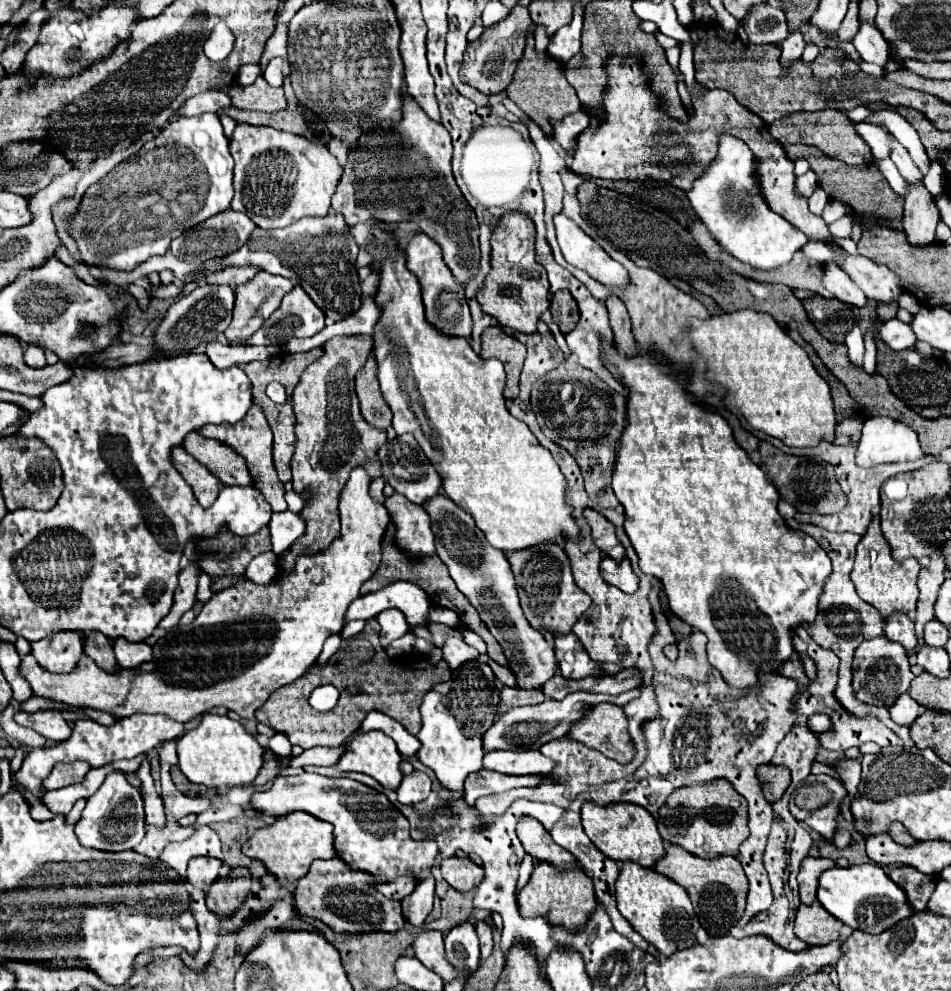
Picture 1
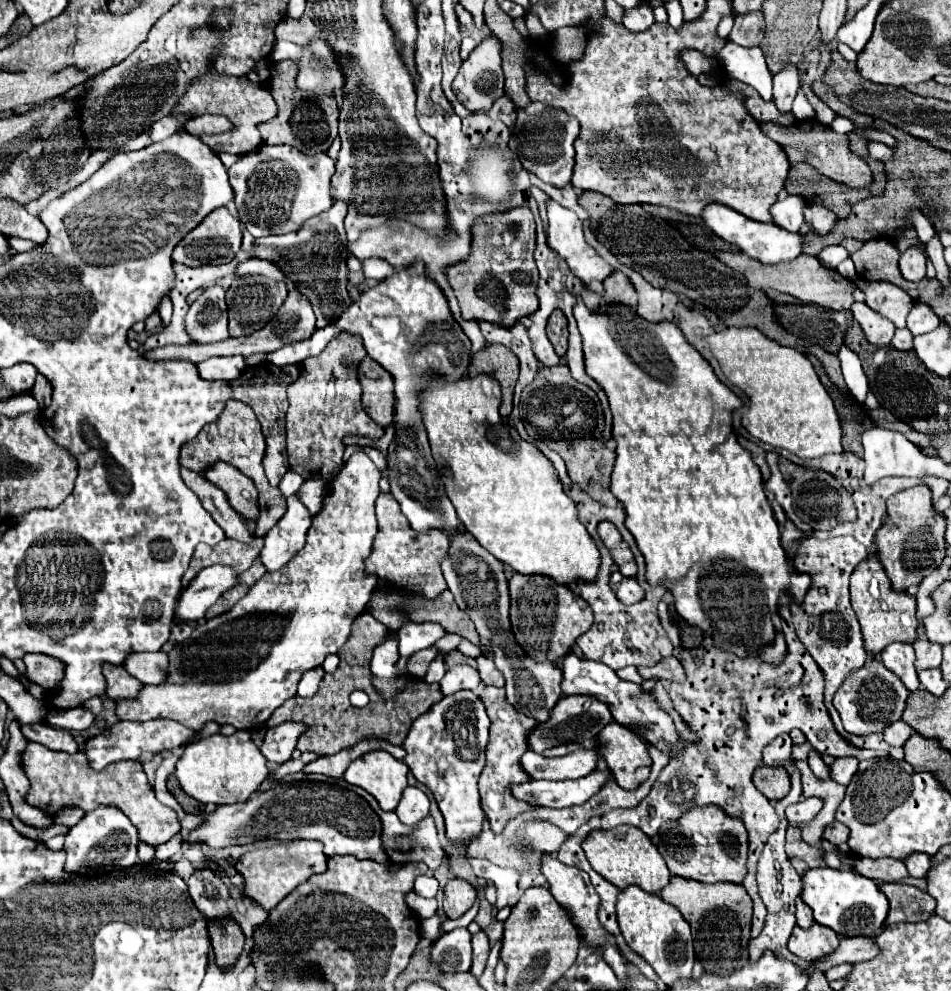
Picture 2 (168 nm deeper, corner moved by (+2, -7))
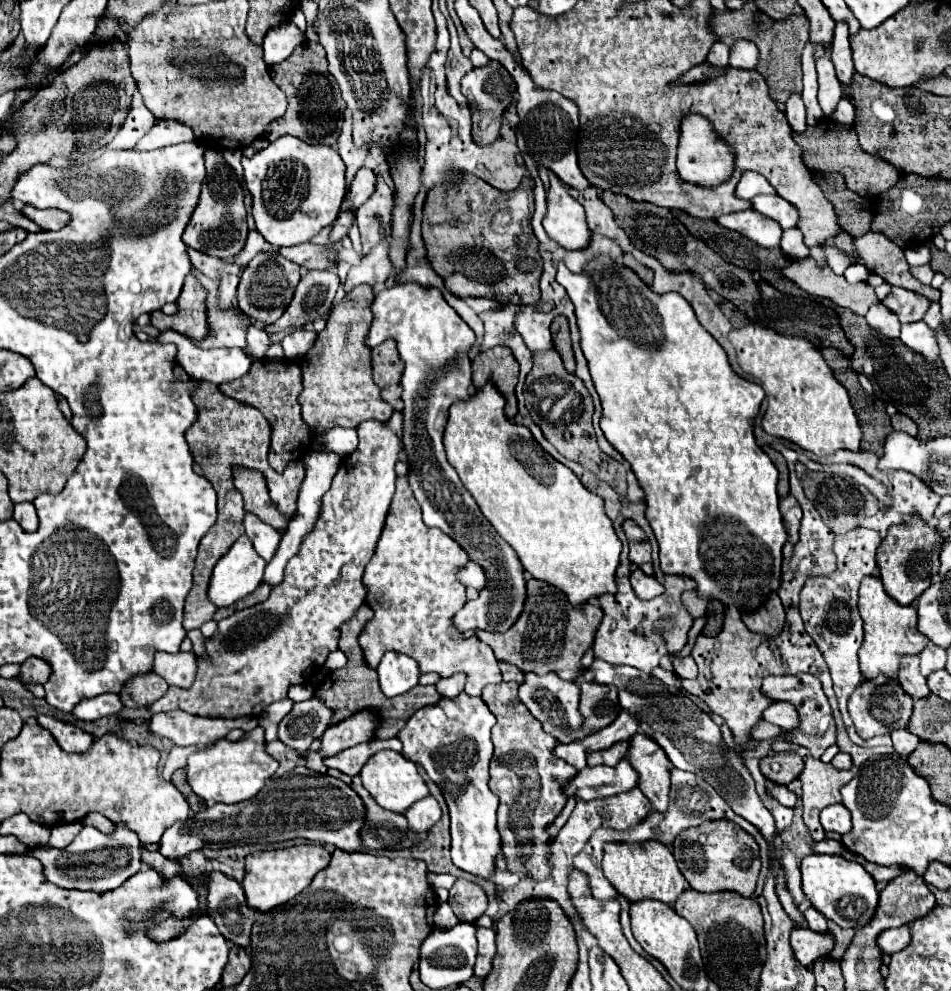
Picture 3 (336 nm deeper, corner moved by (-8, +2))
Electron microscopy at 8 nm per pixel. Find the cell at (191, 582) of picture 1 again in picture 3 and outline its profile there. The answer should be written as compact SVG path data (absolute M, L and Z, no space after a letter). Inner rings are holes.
M243 534L231 550L215 564L209 582L209 600L221 608L251 594L263 580L265 560L253 550L251 540Z

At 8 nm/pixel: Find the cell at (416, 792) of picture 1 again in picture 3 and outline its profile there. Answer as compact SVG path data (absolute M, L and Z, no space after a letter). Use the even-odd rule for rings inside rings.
M433 794L417 800L407 812L405 812L407 820L409 820L409 828L413 828L415 832L423 832L423 830L431 830L433 824L441 818L441 806L435 800Z

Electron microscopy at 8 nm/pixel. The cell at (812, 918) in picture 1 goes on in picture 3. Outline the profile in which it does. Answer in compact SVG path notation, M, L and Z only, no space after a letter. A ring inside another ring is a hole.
M795 928L791 932L791 946L803 966L811 966L817 958L829 954L835 946L831 932L811 932L809 928Z

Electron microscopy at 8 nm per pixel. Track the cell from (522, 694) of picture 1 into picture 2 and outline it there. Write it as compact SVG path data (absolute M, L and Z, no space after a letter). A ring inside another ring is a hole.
M483 687L479 699L483 701L487 715L491 719L491 733L489 733L489 743L487 743L487 765L479 777L479 793L481 793L481 807L489 819L489 825L495 833L501 833L505 825L517 817L523 811L531 811L533 805L527 805L525 801L519 801L511 793L511 785L515 783L525 783L531 781L527 773L523 773L523 765L519 765L519 757L529 751L527 737L531 729L535 727L535 721L531 717L525 717L523 713L515 713L513 705L509 705L505 697L505 689L497 687Z

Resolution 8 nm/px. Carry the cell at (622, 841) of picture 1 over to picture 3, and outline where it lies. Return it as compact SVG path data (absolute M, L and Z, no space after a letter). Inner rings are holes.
M645 840L645 844L629 844L629 842L605 842L603 846L603 872L607 880L617 888L619 894L629 898L631 902L643 898L655 898L665 904L673 904L677 896L687 888L685 878L681 876L671 850L659 840Z

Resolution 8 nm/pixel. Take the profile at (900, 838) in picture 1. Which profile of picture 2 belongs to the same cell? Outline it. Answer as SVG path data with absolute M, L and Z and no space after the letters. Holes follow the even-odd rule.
M913 853L905 861L905 865L907 865L911 877L927 877L927 871L931 867L931 859L927 855L923 855L923 853Z

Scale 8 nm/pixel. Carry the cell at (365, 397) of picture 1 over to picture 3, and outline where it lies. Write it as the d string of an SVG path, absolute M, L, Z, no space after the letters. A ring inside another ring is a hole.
M387 340L373 348L373 378L381 390L381 398L395 410L403 410L401 400L401 374L403 362L397 354L393 340Z

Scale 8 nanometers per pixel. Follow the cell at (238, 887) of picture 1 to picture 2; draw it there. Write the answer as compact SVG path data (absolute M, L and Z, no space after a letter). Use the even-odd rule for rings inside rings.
M221 921L221 923L209 923L209 937L213 945L213 957L219 969L227 971L233 967L243 951L243 933L235 921Z

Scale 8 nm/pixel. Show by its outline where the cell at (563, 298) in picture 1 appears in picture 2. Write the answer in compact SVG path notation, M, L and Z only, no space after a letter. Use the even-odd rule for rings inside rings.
M553 311L547 323L547 337L553 343L553 349L559 357L565 357L567 351L567 319L561 311Z

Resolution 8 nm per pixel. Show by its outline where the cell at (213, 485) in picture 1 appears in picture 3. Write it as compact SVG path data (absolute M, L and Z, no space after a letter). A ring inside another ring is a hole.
M249 512L245 514L243 524L245 524L245 530L247 530L245 534L253 542L259 556L269 560L269 556L273 556L273 552L277 550L277 540L281 540L281 532L277 532L275 528L271 528L265 522L257 520L257 516L253 516Z

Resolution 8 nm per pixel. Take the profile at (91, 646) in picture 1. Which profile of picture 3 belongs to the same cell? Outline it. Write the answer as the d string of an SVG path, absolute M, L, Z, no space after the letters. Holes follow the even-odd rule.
M147 672L147 674L131 676L119 696L121 696L123 706L143 708L143 706L151 704L153 700L159 700L167 688L169 688L169 684L165 684L165 680L161 680L161 676L157 676L155 672Z

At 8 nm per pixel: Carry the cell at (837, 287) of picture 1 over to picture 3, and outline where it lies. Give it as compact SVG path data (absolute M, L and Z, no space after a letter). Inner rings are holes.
M877 302L869 308L867 312L867 324L871 328L875 328L877 332L881 332L883 336L887 338L899 338L899 328L901 328L901 322L899 318L883 304L883 302Z

